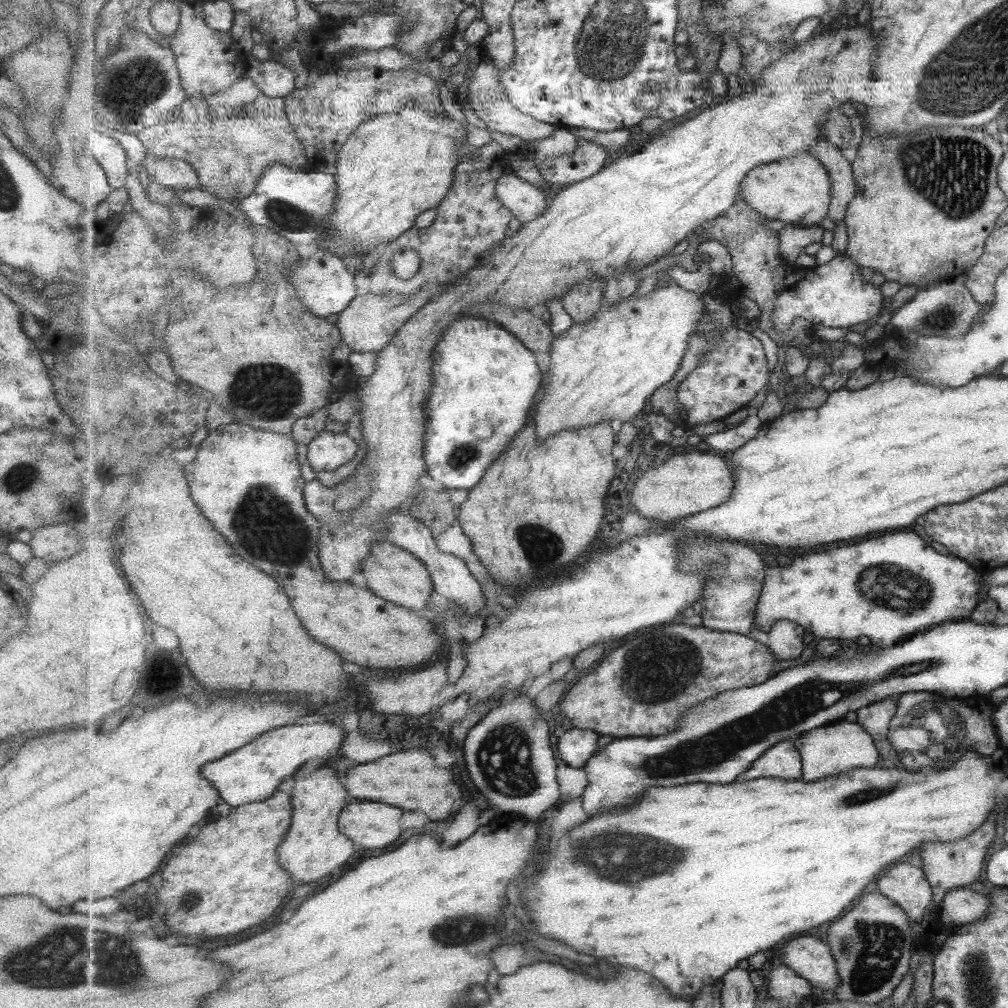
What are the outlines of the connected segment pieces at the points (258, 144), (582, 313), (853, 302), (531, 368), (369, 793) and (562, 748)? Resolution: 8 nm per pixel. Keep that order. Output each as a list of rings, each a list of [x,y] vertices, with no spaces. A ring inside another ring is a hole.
[[[262,94],[245,110],[249,113],[233,119],[218,119],[203,99],[188,97],[172,112],[170,124],[159,122],[129,135],[141,140],[147,155],[189,162],[198,172],[201,190],[221,200],[242,202],[254,194],[260,178],[273,165],[283,164],[301,171],[308,165],[309,156],[288,117],[284,98]]]
[[[587,282],[576,284],[565,296],[563,304],[576,324],[586,324],[602,309],[604,303],[605,282]]]
[[[850,257],[835,258],[831,263],[817,268],[793,272],[787,278],[786,289],[775,303],[772,330],[786,332],[797,318],[811,321],[814,325],[833,328],[851,328],[855,324],[870,322],[871,318],[882,319],[885,296],[881,288],[869,284],[861,274],[861,268]]]
[[[465,316],[446,330],[435,350],[434,362],[433,390],[426,408],[429,418],[425,455],[428,474],[445,482],[449,488],[470,490],[482,481],[491,465],[528,425],[536,399],[545,384],[542,356],[527,348],[520,338],[498,322]],[[483,420],[492,424],[491,438],[475,438],[473,434],[477,424]]]
[[[423,748],[397,752],[377,762],[361,764],[347,776],[347,790],[353,800],[373,800],[399,806],[403,810],[423,810],[431,820],[447,820],[453,814],[453,806],[463,798],[461,786],[455,782],[455,774],[447,768],[439,768],[437,760]]]
[[[577,727],[569,728],[567,734],[559,739],[558,752],[561,760],[573,768],[584,768],[589,759],[600,750],[597,740],[601,736],[594,730],[585,730]]]

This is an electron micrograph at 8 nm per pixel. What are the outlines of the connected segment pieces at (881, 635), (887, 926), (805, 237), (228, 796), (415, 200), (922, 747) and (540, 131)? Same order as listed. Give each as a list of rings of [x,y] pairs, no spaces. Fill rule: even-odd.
[[[897,532],[857,546],[803,554],[791,566],[767,564],[767,580],[754,624],[769,633],[777,621],[789,620],[817,638],[865,636],[877,647],[887,648],[933,625],[969,620],[982,587],[979,574],[965,562],[933,552],[913,532]],[[893,608],[901,608],[901,612]]]
[[[880,892],[865,894],[841,920],[831,925],[826,940],[831,944],[840,973],[840,985],[834,996],[863,1004],[881,1002],[891,995],[909,968],[910,950],[915,943],[907,913]]]
[[[787,225],[779,232],[779,252],[786,262],[795,263],[798,256],[803,253],[802,248],[809,244],[823,242],[823,228],[820,225],[811,228]]]
[[[292,723],[268,730],[253,742],[227,756],[207,763],[203,775],[220,792],[223,800],[232,808],[239,805],[259,802],[273,796],[283,784],[285,776],[295,776],[299,767],[307,764],[311,758],[327,758],[341,750],[345,738],[343,728],[331,724]]]
[[[391,112],[374,116],[357,128],[337,158],[337,204],[332,210],[332,227],[326,243],[317,248],[337,255],[341,259],[355,252],[369,252],[379,244],[396,241],[405,232],[414,230],[413,224],[419,214],[438,208],[445,200],[456,178],[459,166],[459,148],[469,144],[468,130],[463,122],[449,120],[447,113]]]
[[[934,692],[904,693],[897,698],[896,714],[889,723],[889,741],[899,757],[899,766],[916,771],[923,767],[949,768],[964,752],[998,755],[1000,737],[992,716],[979,711],[969,700],[943,696]]]
[[[490,58],[481,60],[481,64],[471,72],[468,81],[469,104],[489,130],[516,136],[522,141],[541,141],[550,138],[559,129],[557,125],[545,124],[545,122],[521,112],[511,102],[505,85],[500,81],[500,70]]]

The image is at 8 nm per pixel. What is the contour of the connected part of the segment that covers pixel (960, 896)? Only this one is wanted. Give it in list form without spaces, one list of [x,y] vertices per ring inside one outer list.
[[[955,887],[940,900],[937,915],[944,924],[966,925],[982,919],[987,909],[986,896],[968,887]]]

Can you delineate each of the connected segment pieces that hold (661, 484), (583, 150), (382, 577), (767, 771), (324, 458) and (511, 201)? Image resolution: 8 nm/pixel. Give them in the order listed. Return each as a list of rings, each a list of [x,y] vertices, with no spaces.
[[[679,451],[641,475],[632,489],[633,505],[649,518],[667,522],[681,520],[729,502],[736,485],[733,472],[728,456],[714,451],[688,454]]]
[[[579,139],[575,154],[545,160],[538,168],[547,185],[571,185],[605,169],[607,160],[609,152],[601,144]]]
[[[389,540],[374,542],[371,556],[366,558],[362,569],[369,584],[369,589],[373,590],[377,596],[385,596],[385,600],[399,602],[399,606],[407,608],[425,608],[431,594],[436,591],[436,584],[433,582],[432,574],[427,565],[418,559],[412,552],[393,544]]]
[[[794,740],[771,747],[745,774],[749,780],[761,777],[795,780],[801,779],[803,775],[804,760]]]
[[[323,431],[306,447],[312,470],[337,470],[339,466],[351,462],[359,450],[359,444],[347,432]]]
[[[513,172],[501,175],[496,183],[497,197],[521,224],[538,219],[549,206],[546,192]]]

